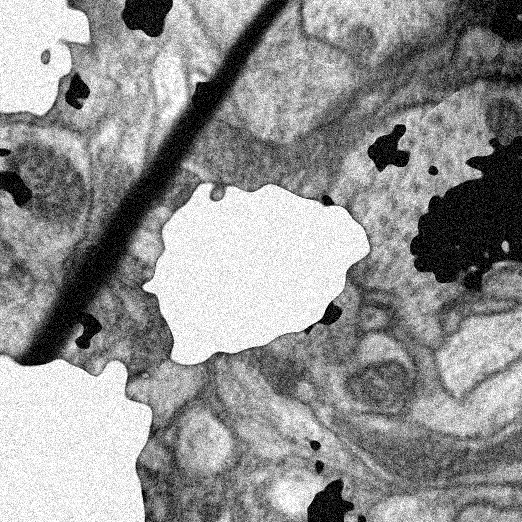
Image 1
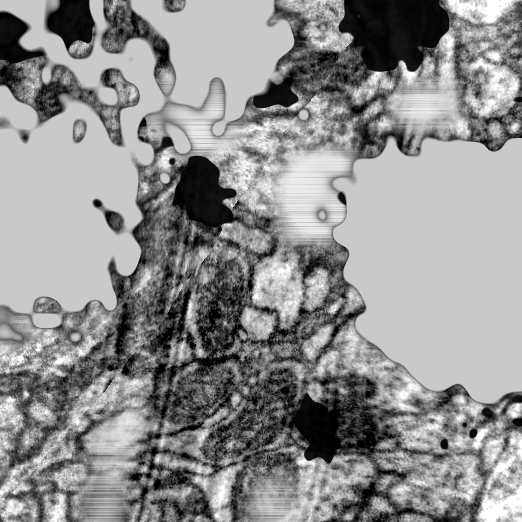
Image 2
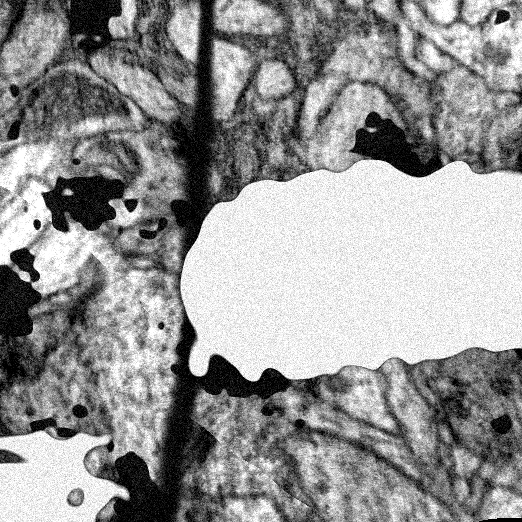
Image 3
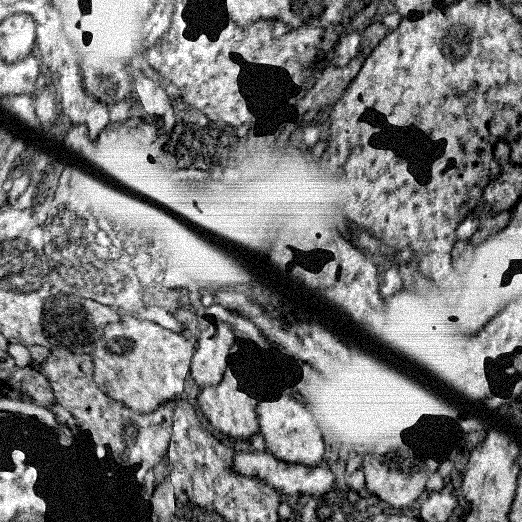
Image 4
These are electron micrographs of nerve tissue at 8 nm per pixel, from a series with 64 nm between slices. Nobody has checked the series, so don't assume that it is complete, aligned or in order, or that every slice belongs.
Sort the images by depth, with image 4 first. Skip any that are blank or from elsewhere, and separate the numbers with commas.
4, 2, 1, 3

